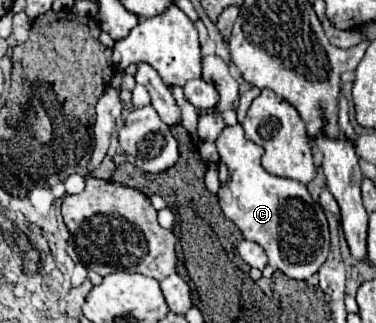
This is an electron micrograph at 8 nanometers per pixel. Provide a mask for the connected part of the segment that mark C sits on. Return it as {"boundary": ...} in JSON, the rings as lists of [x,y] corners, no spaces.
{"boundary":[[[239,124],[225,126],[225,130],[217,138],[217,150],[229,170],[227,182],[221,184],[221,188],[217,192],[225,218],[229,218],[233,224],[237,224],[247,240],[257,242],[267,252],[269,264],[275,270],[281,270],[283,274],[287,274],[289,278],[295,278],[295,280],[311,278],[321,268],[321,264],[325,262],[327,252],[329,252],[329,228],[327,228],[327,218],[325,218],[321,204],[311,198],[305,184],[289,180],[289,178],[277,178],[277,176],[271,176],[269,172],[265,172],[261,166],[261,154],[263,154],[261,146],[249,142]]]}

